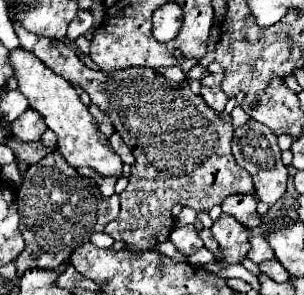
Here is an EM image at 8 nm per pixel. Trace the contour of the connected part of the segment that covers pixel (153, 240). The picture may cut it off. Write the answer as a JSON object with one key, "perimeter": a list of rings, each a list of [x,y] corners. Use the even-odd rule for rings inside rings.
{"perimeter":[[[135,161],[129,177],[127,189],[119,195],[121,199],[121,211],[115,221],[111,221],[105,227],[105,233],[111,235],[113,239],[119,239],[125,243],[127,251],[133,253],[143,253],[149,249],[159,249],[163,241],[167,241],[167,235],[171,231],[171,209],[173,205],[183,205],[183,207],[193,207],[197,213],[201,211],[211,211],[211,207],[221,205],[221,201],[229,195],[249,195],[255,191],[255,185],[249,177],[249,173],[237,165],[229,169],[229,173],[221,173],[221,169],[157,169],[157,161]]]}

